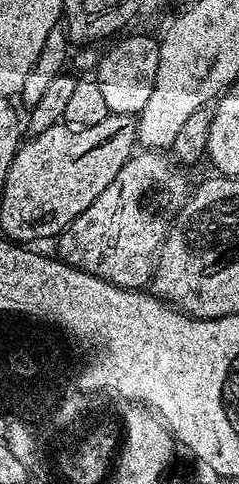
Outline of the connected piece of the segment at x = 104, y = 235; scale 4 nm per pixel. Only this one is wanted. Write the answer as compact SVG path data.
M143 149L132 155L109 189L58 235L58 258L118 287L146 288L152 282L168 230L187 202L189 186L183 172L166 150Z

